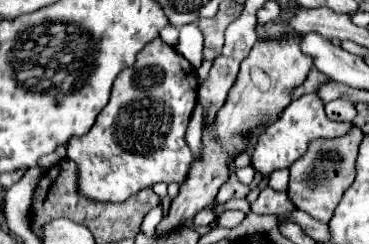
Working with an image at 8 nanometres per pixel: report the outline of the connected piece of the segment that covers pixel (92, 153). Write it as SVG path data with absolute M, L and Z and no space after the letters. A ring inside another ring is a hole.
M161 38L149 42L139 52L137 62L117 76L109 104L97 116L93 128L85 136L69 140L69 158L79 166L79 192L97 202L123 202L135 192L157 182L183 184L189 174L191 162L195 160L185 142L185 130L197 104L197 86L197 70L191 68L191 64L183 60L183 56L179 56L175 48L167 46Z

